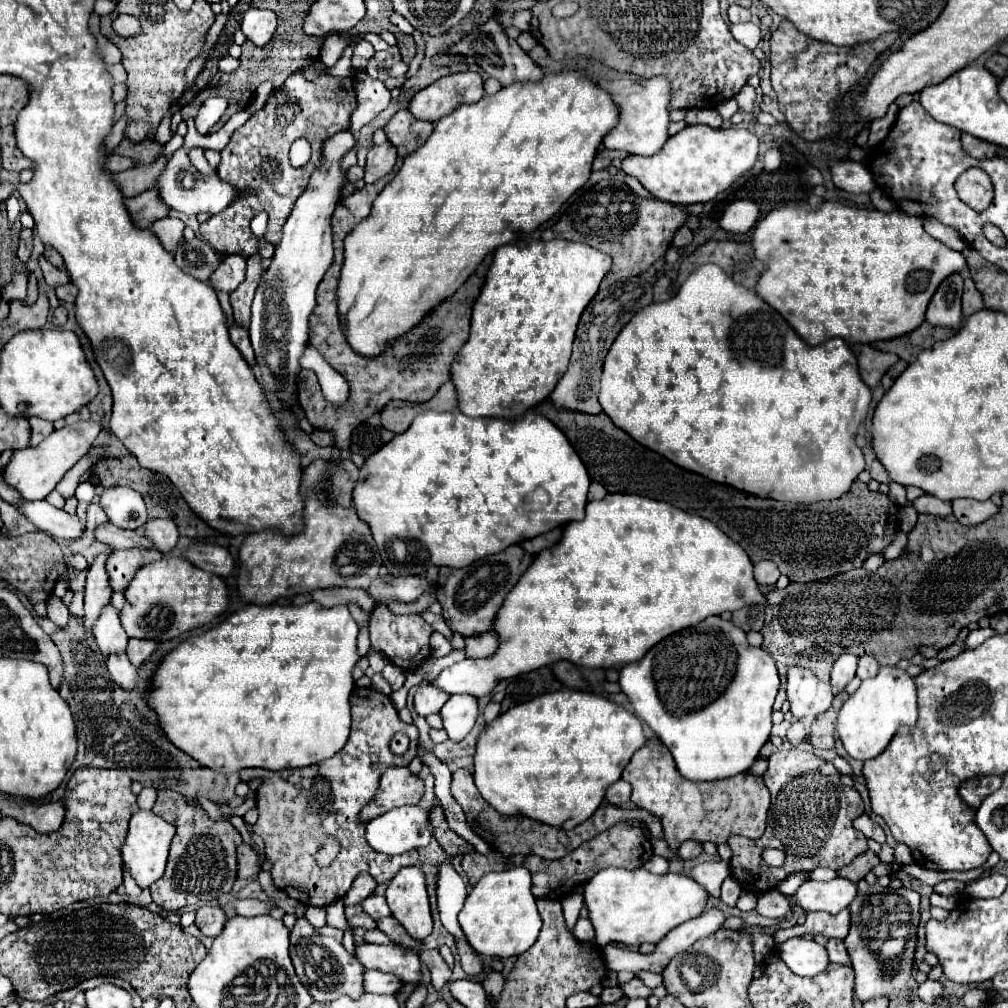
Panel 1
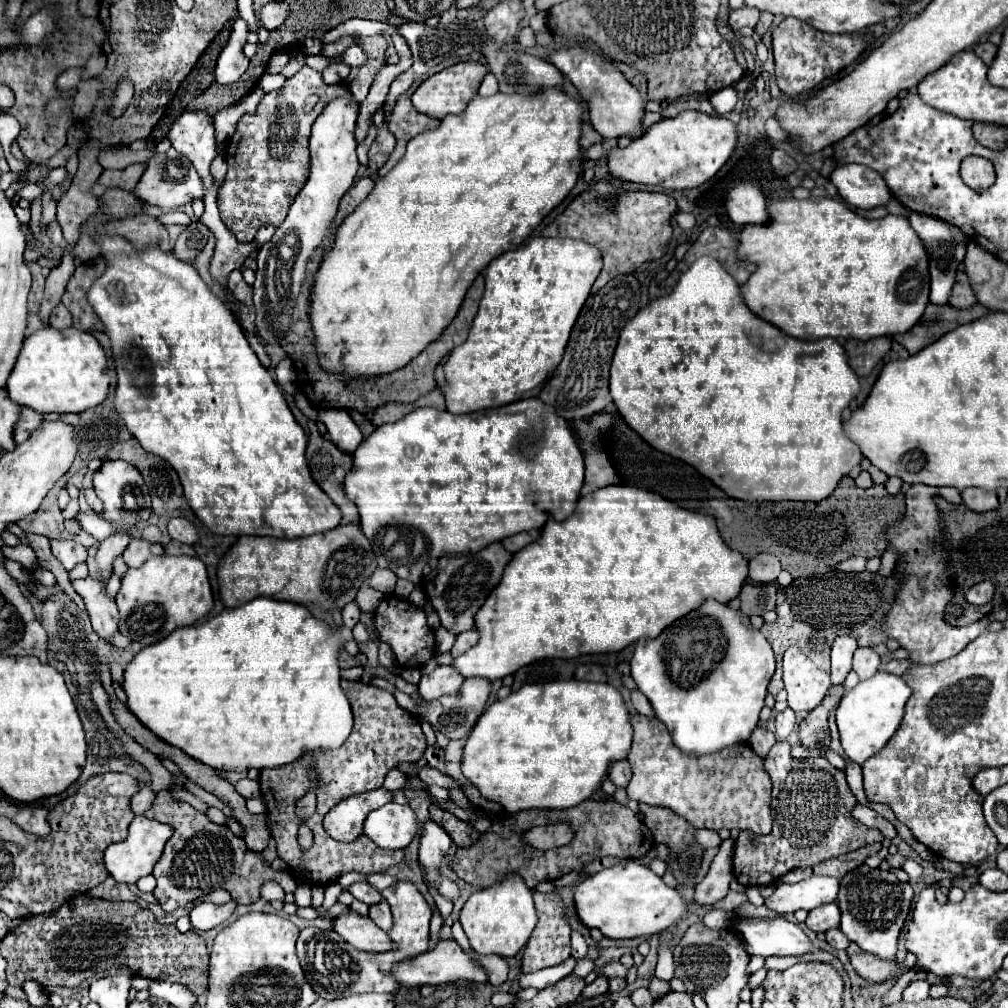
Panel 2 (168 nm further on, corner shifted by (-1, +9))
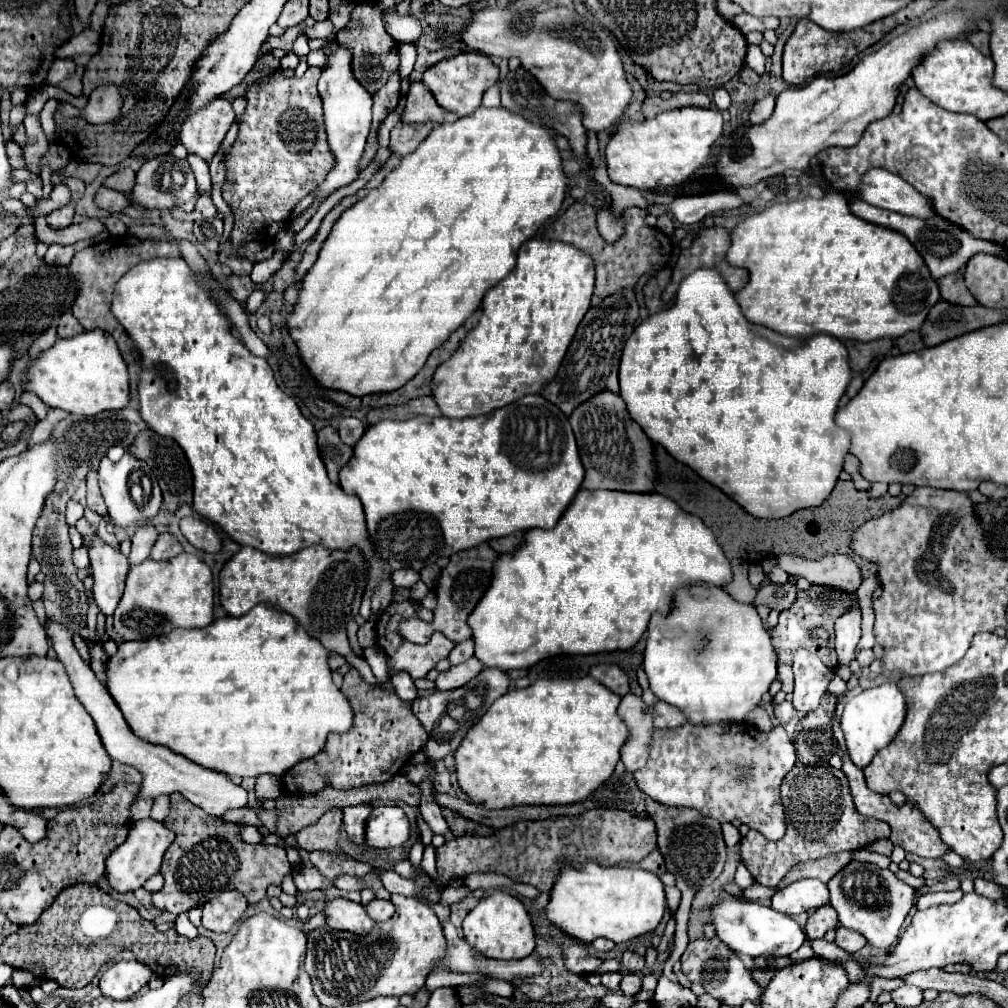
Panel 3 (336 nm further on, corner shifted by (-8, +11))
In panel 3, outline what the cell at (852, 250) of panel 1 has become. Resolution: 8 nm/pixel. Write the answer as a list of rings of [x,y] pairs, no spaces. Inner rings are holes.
[[[828,192],[820,200],[802,198],[774,204],[740,220],[730,232],[730,240],[732,244],[726,252],[728,264],[746,268],[750,274],[748,284],[734,294],[742,314],[750,322],[768,326],[786,336],[830,334],[860,342],[898,338],[906,332],[920,330],[930,308],[940,300],[936,280],[928,274],[924,260],[916,254],[908,238],[856,218],[848,210],[846,198],[836,192]]]

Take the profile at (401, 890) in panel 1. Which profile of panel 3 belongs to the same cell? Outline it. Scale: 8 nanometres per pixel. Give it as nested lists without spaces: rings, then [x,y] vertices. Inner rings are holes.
[[[392,894],[392,904],[396,906],[394,916],[386,922],[376,922],[376,928],[364,936],[328,926],[308,936],[304,966],[322,1006],[358,1004],[378,996],[400,998],[404,994],[416,994],[432,968],[444,958],[446,938],[430,904],[400,894]]]

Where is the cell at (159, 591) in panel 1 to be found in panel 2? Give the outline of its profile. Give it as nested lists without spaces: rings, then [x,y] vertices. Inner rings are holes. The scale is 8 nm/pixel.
[[[153,556],[139,568],[129,568],[121,580],[121,590],[115,598],[119,608],[119,630],[123,636],[155,644],[169,636],[175,628],[191,626],[213,608],[213,592],[205,564],[195,556]]]

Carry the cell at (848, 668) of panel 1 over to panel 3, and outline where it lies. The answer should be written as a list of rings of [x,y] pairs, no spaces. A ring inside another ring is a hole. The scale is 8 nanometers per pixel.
[[[854,604],[850,606],[838,620],[836,620],[836,654],[840,664],[850,664],[856,656],[856,646],[860,640],[860,608]]]

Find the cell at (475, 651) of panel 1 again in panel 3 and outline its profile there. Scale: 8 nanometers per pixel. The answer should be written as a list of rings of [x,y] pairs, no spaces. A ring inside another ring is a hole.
[[[468,640],[468,642],[462,642],[462,644],[456,644],[452,648],[452,652],[448,654],[448,662],[450,664],[460,664],[460,662],[466,662],[468,658],[474,656],[474,642]]]

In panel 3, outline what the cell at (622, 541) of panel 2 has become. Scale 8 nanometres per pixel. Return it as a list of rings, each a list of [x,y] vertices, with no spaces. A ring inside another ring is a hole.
[[[580,490],[552,530],[538,530],[538,528],[528,530],[524,534],[524,542],[520,548],[517,548],[512,554],[503,553],[498,556],[492,568],[492,582],[488,586],[488,592],[468,616],[468,626],[472,628],[472,634],[474,634],[472,638],[476,642],[474,656],[480,658],[484,666],[496,666],[508,672],[516,668],[530,668],[536,662],[551,656],[558,656],[558,654],[598,654],[614,652],[614,650],[628,650],[642,638],[642,634],[646,632],[648,620],[656,610],[662,610],[664,614],[668,612],[670,598],[676,586],[688,586],[690,582],[708,582],[708,584],[724,586],[730,580],[732,580],[730,562],[724,556],[718,542],[714,540],[714,534],[710,532],[710,528],[706,528],[700,518],[684,514],[672,500],[660,494],[624,494],[624,492],[612,492],[612,490]]]

